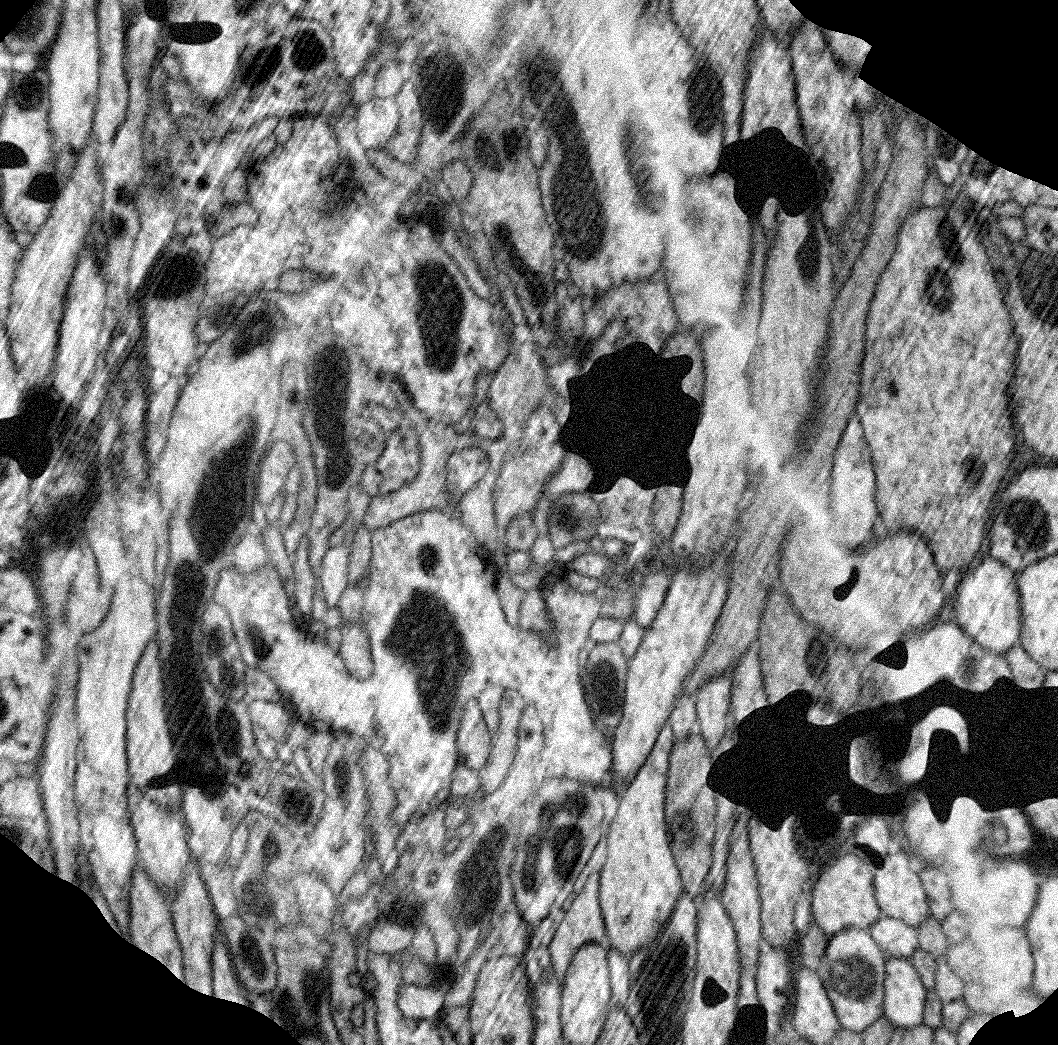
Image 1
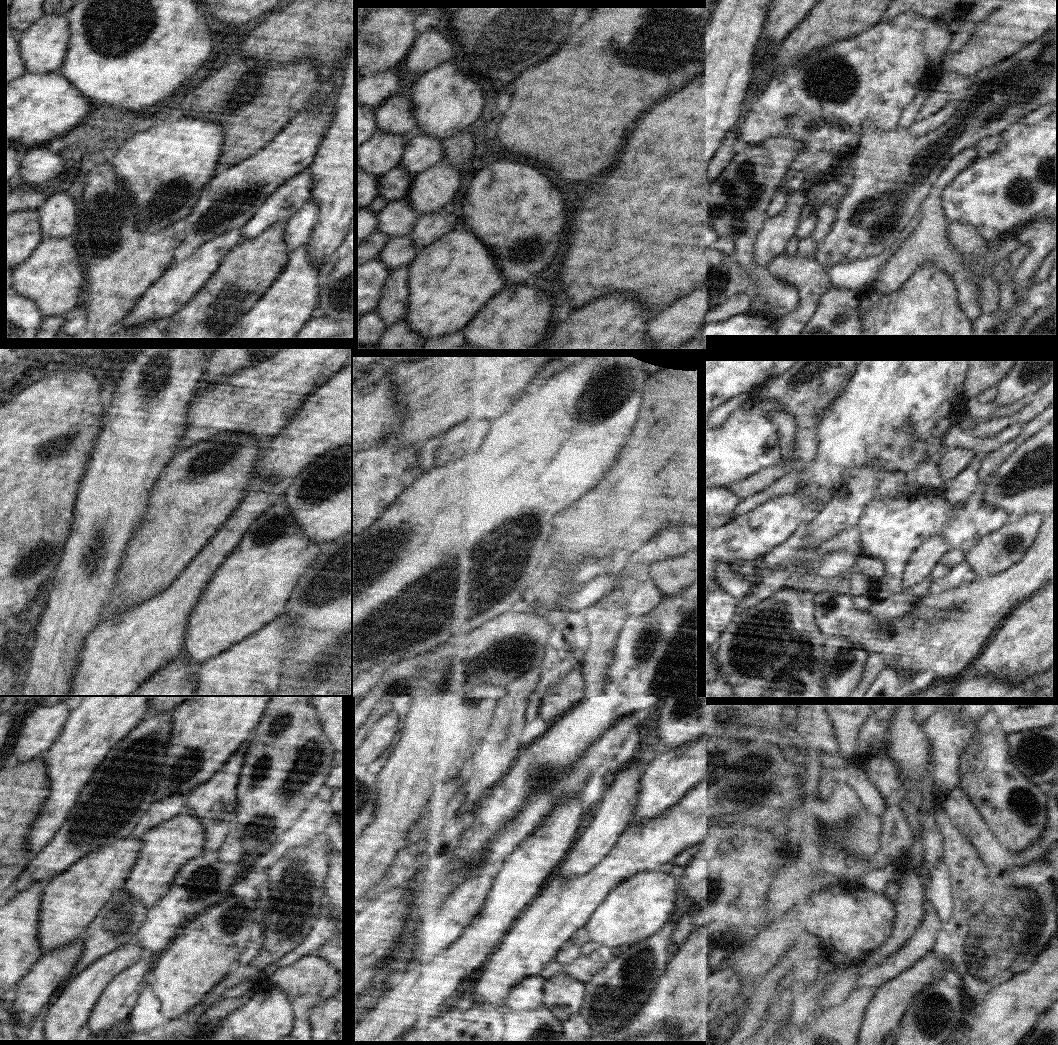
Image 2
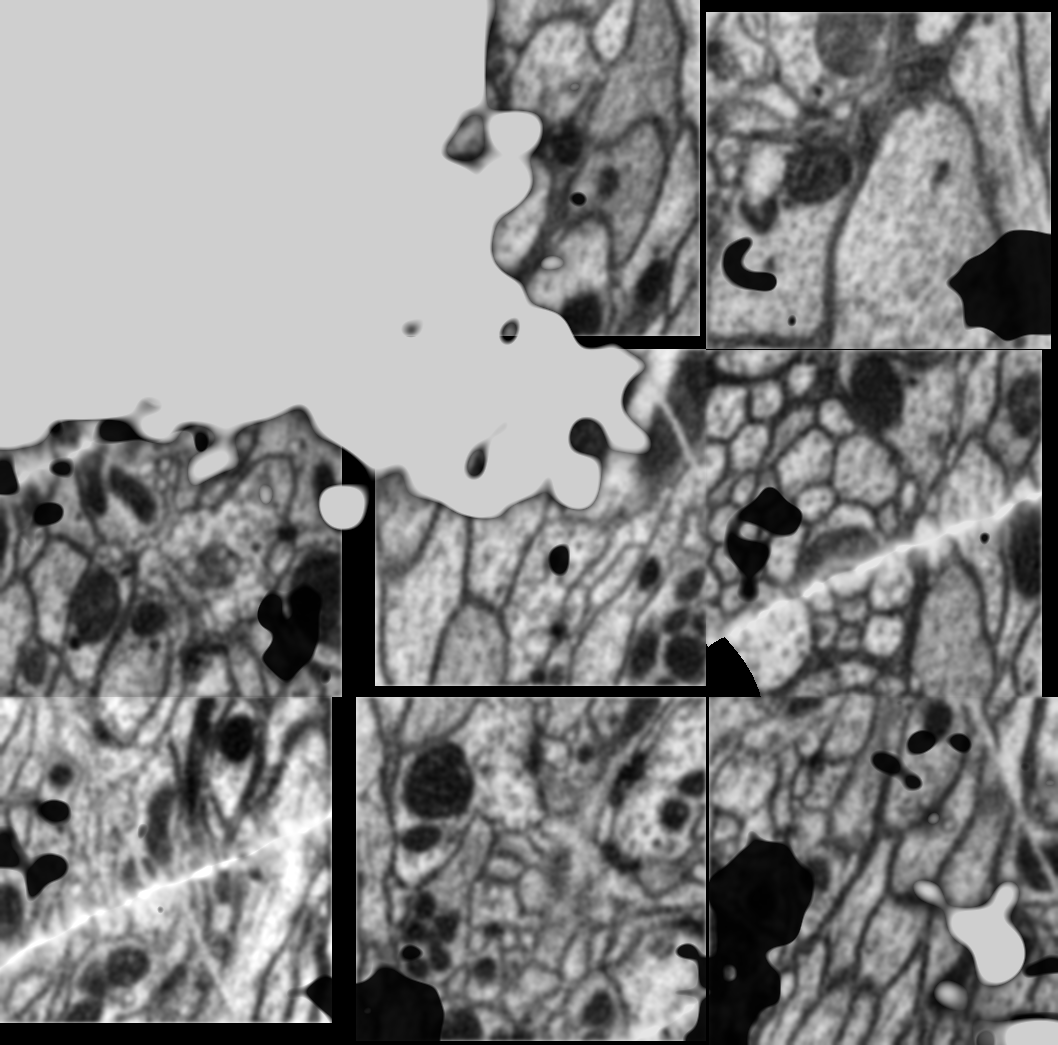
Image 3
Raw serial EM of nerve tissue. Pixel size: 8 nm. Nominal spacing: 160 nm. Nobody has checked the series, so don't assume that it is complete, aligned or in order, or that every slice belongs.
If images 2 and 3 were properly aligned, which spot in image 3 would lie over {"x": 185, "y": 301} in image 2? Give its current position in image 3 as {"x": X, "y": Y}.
{"x": 987, "y": 434}

